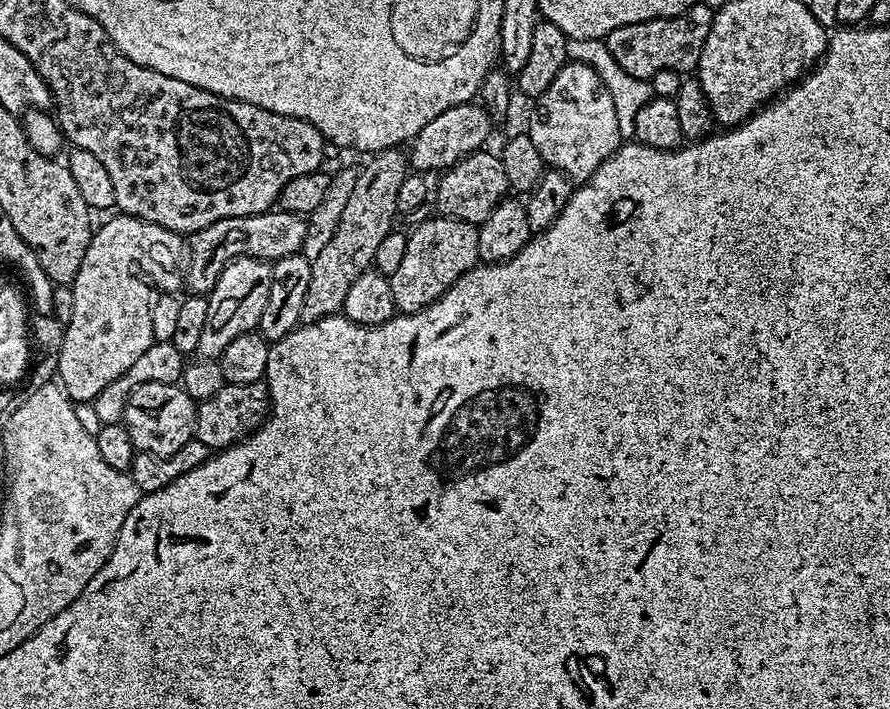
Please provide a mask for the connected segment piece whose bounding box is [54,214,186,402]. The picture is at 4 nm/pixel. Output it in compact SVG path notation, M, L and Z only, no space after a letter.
M116 214L113 220L97 227L92 233L92 240L86 246L86 258L78 266L78 274L71 282L74 294L74 310L70 322L64 325L62 354L58 356L55 375L64 393L73 402L90 402L114 378L126 374L142 354L154 343L152 338L152 301L154 291L148 284L172 284L176 280L176 267L181 267L182 253L186 244L181 233L171 232L157 224L139 220L133 216Z

